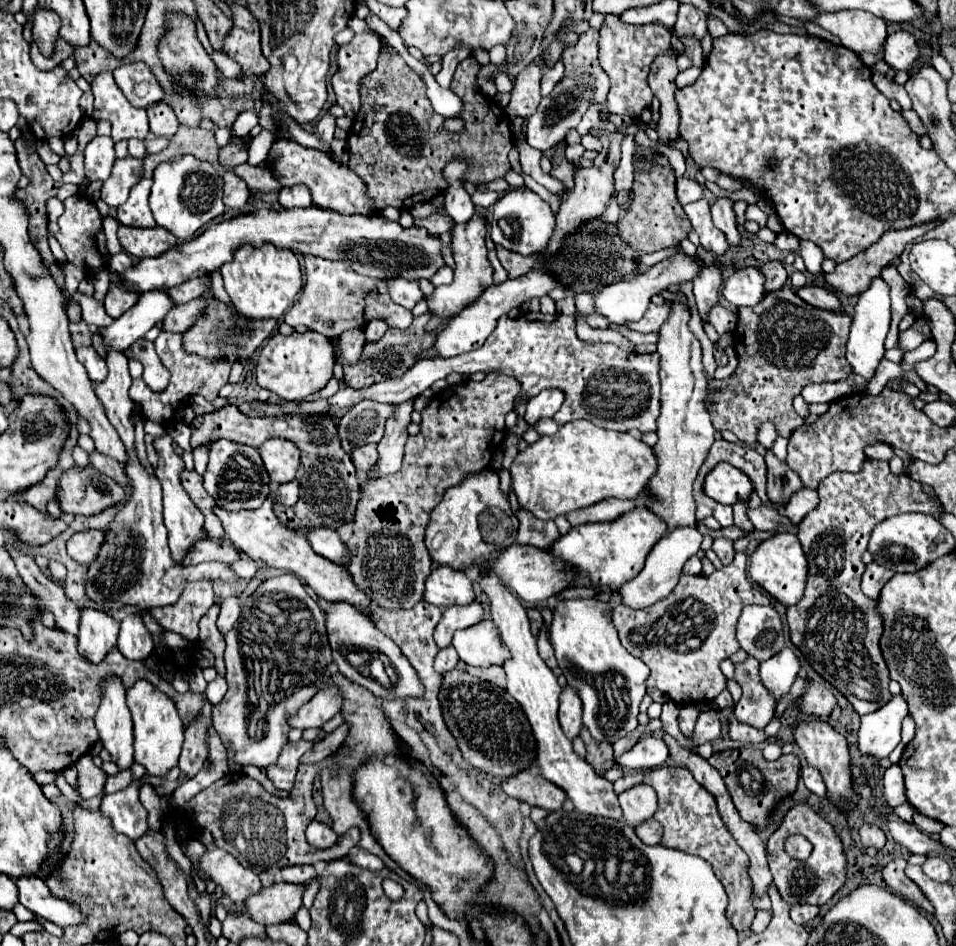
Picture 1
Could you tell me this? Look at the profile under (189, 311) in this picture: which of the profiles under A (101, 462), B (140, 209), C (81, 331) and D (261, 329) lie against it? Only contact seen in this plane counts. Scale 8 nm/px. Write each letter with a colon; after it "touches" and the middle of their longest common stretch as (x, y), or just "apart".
A: apart
B: apart
C: apart
D: touches (200, 318)

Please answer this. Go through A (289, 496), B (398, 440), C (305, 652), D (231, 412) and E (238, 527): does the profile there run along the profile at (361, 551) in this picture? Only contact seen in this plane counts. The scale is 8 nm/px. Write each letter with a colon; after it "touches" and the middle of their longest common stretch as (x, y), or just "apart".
A: apart
B: touches (394, 472)
C: apart
D: touches (357, 501)
E: touches (359, 587)

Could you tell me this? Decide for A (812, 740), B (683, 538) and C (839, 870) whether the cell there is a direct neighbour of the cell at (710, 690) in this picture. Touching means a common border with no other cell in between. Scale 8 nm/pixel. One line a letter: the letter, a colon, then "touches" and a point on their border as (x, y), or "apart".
A: apart
B: touches (654, 602)
C: apart

